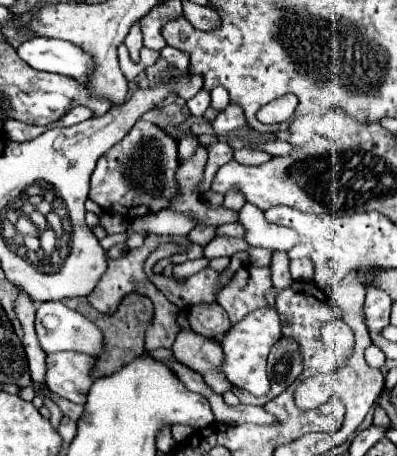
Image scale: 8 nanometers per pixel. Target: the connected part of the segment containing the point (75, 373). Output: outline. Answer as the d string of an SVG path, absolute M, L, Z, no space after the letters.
M58 352L50 354L46 358L46 364L46 386L50 388L50 392L70 402L84 404L88 390L96 380L92 376L96 360L78 352Z

